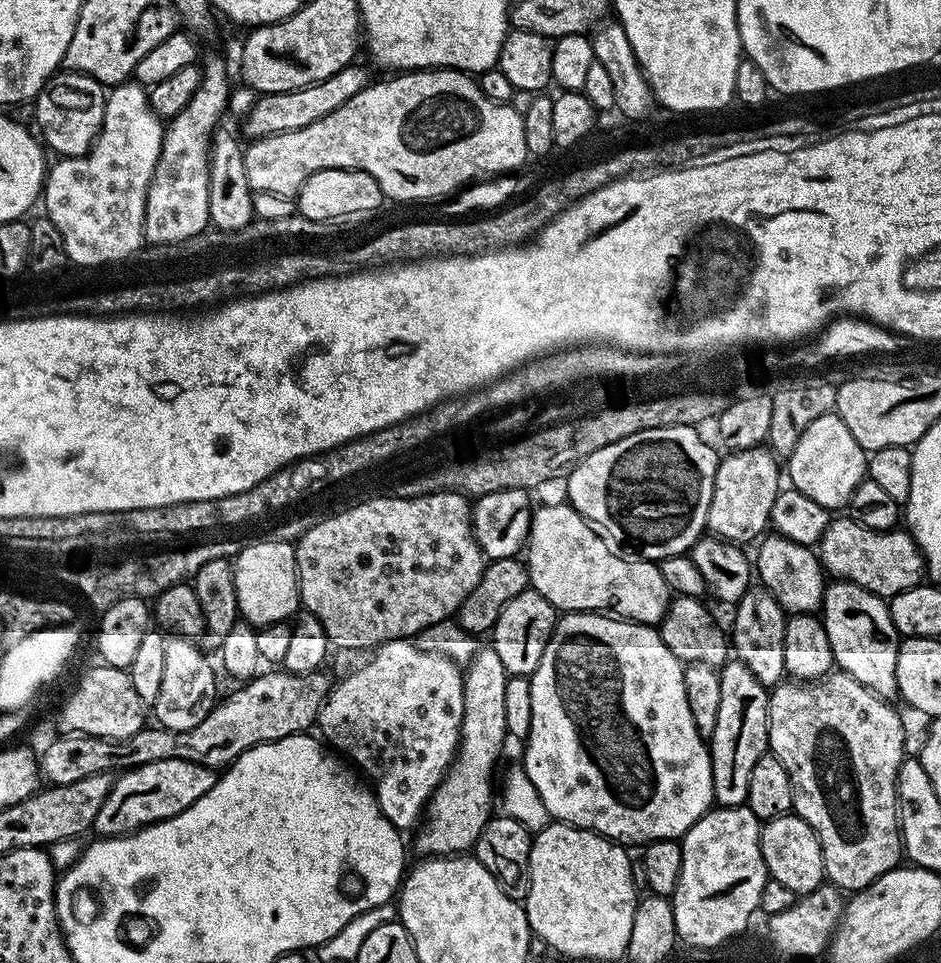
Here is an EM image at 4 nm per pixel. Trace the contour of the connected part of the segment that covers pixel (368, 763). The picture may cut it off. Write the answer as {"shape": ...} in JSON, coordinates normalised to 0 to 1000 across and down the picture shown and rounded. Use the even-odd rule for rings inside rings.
{"shape":[[[416,665],[405,669],[392,681],[395,682],[388,690],[380,691],[375,698],[368,699],[362,706],[354,709],[353,718],[340,734],[339,763],[390,807],[406,845],[414,849],[420,860],[441,861],[447,855],[455,832],[459,830],[463,817],[471,812],[489,776],[493,703],[485,686],[476,681],[467,681],[463,677],[455,677],[445,668],[434,665]]]}

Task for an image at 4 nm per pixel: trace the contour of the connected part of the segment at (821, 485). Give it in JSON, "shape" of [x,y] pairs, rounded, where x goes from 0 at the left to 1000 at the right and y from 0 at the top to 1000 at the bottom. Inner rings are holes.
{"shape":[[[887,427],[866,434],[857,442],[842,474],[835,478],[835,494],[841,506],[847,507],[857,517],[865,517],[869,525],[887,530],[904,524],[908,509],[920,496],[922,474],[918,465],[908,459],[908,451],[903,451],[899,438],[889,432]]]}

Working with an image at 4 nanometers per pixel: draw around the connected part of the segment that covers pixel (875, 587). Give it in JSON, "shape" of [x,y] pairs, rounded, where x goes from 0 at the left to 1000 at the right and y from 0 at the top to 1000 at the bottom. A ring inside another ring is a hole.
{"shape":[[[901,534],[894,540],[881,539],[869,566],[869,576],[871,587],[881,599],[911,606],[916,613],[940,621],[973,610],[983,597],[982,577],[966,552],[925,550]]]}

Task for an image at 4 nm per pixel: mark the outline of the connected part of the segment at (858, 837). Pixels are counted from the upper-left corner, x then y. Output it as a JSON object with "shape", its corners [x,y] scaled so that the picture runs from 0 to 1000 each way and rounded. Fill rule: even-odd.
{"shape":[[[885,696],[875,706],[866,708],[830,708],[819,715],[816,725],[816,776],[819,784],[835,795],[835,804],[840,804],[840,816],[842,817],[842,843],[852,848],[865,862],[869,874],[874,879],[874,891],[876,892],[876,908],[889,922],[901,928],[909,928],[915,922],[922,922],[937,908],[942,908],[947,901],[953,900],[959,893],[959,877],[956,874],[956,850],[952,844],[952,809],[956,792],[962,789],[960,781],[960,766],[963,752],[956,749],[954,740],[948,736],[949,732],[936,723],[931,723],[916,708],[903,704],[903,700],[892,696]]]}

